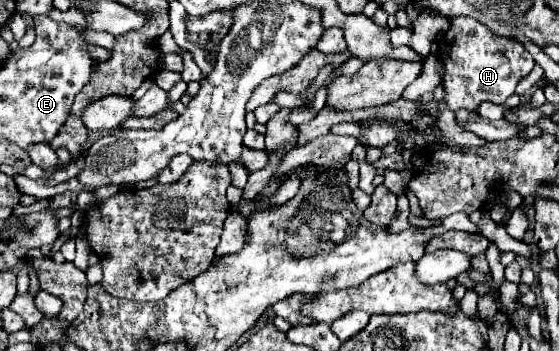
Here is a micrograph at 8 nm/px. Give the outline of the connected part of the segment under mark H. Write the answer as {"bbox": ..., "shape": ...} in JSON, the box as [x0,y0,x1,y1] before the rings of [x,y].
{"bbox":[440,16,536,110],"shape":[[[470,16],[452,18],[450,30],[446,32],[444,40],[446,40],[446,44],[440,44],[440,58],[444,62],[444,80],[442,82],[446,86],[446,102],[448,102],[450,110],[460,110],[460,108],[476,110],[482,100],[490,100],[494,104],[504,104],[516,92],[518,82],[524,76],[528,76],[536,64],[532,58],[528,58],[526,48],[518,40],[494,36],[486,26],[478,24],[478,20],[474,20]]]}

